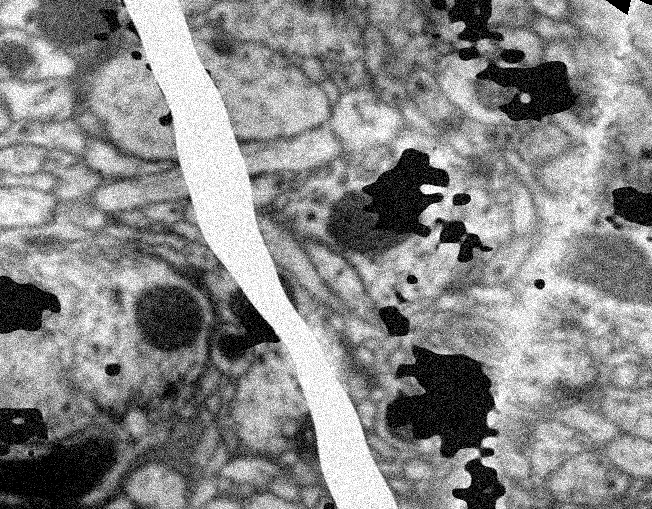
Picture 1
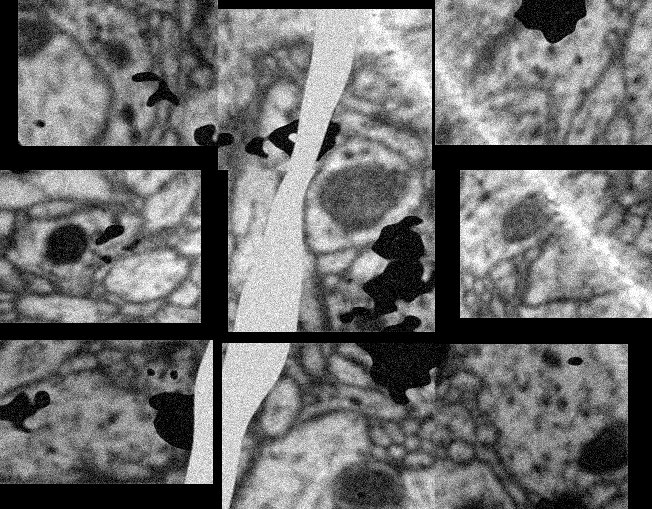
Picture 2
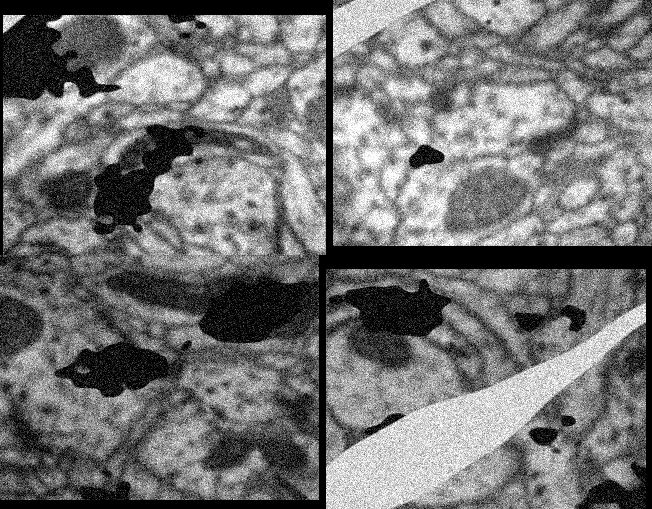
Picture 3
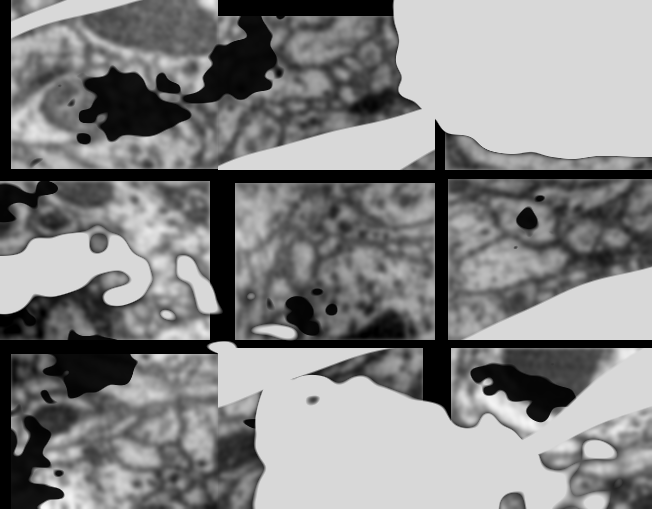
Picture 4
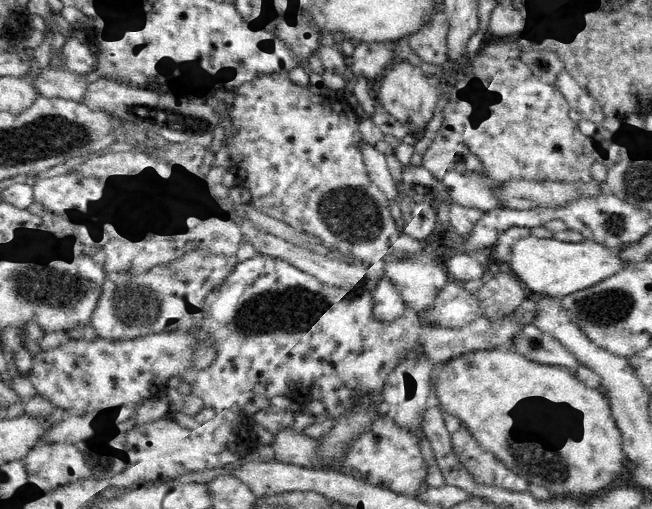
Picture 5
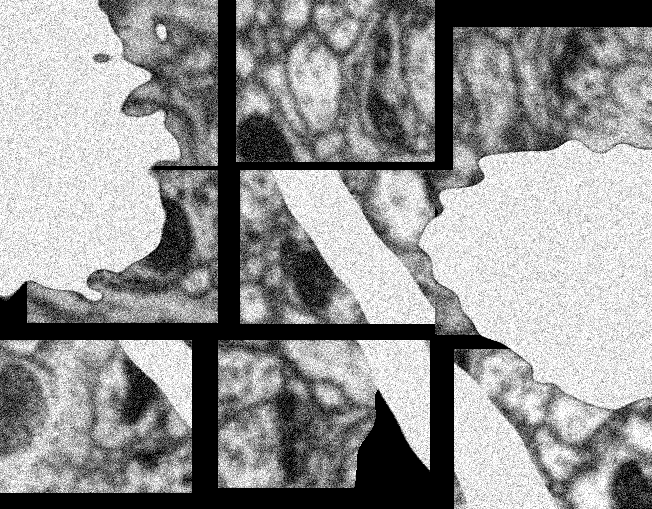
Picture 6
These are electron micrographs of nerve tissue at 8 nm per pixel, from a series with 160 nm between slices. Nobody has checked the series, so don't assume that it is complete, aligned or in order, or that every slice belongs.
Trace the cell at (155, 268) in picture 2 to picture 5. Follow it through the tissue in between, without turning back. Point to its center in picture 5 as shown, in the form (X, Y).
(555, 268)

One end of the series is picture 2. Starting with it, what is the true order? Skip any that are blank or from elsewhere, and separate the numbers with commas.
2, 6, 3, 5, 4, 1

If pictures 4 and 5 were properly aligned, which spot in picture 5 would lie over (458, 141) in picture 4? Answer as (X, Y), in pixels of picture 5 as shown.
(602, 425)

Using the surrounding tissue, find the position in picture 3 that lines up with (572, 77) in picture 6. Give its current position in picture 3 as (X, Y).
(343, 106)

